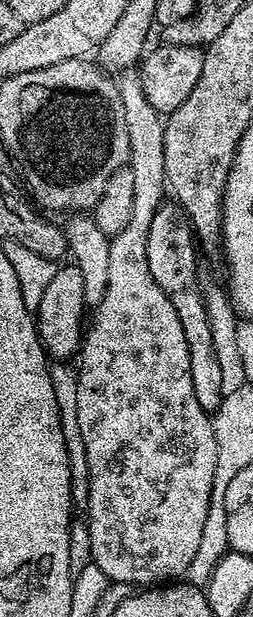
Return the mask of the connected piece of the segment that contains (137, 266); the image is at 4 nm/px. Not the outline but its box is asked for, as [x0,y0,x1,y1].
[76,70,217,586]

